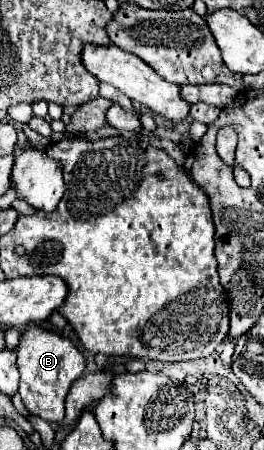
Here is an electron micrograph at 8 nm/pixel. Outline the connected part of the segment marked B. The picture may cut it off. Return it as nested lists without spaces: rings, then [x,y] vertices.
[[[30,325],[20,339],[20,345],[16,349],[18,353],[18,371],[20,371],[20,395],[24,401],[24,407],[42,417],[44,421],[62,421],[64,417],[64,399],[70,389],[70,385],[82,377],[86,369],[86,359],[80,353],[80,349],[68,339],[54,331],[42,329],[38,325]]]

